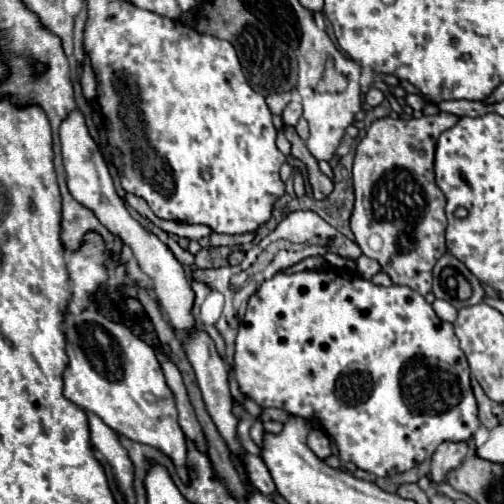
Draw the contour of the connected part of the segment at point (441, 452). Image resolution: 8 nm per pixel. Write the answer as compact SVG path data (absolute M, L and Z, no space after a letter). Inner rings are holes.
M440 444L438 450L432 456L432 466L430 466L430 478L436 484L446 482L448 472L458 468L464 458L468 456L468 444Z

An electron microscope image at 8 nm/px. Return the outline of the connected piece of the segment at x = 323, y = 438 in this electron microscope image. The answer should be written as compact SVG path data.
M312 430L308 434L308 448L318 456L318 458L328 458L332 454L332 448L330 448L330 438L322 432L322 430Z

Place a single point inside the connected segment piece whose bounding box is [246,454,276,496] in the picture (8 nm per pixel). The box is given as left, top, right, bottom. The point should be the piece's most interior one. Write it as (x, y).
(256, 469)

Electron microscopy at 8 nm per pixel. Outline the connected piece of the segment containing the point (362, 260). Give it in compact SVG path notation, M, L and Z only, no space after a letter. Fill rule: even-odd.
M364 254L356 260L356 264L358 264L358 272L360 272L360 276L366 278L366 280L370 280L374 274L378 274L378 272L382 270L380 264L378 264L376 260L372 260L372 258L364 256Z

